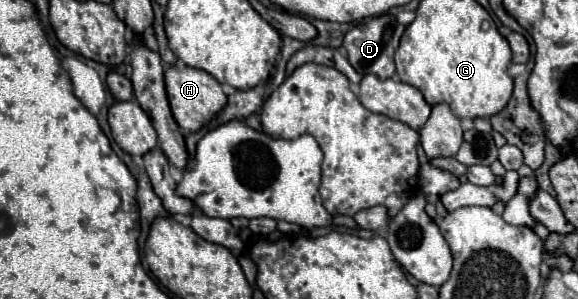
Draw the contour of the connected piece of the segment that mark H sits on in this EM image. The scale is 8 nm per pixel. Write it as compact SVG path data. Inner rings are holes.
M173 65L169 71L165 71L165 87L167 87L167 97L171 103L173 117L185 133L197 133L227 105L227 95L221 91L219 81L215 81L209 73L201 69Z

